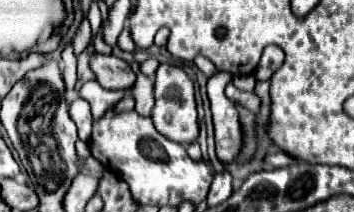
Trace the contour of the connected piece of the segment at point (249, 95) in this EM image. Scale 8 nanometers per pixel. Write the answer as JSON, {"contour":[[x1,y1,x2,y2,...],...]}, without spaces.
{"contour":[[229,84,229,86,225,88,225,94,227,94,229,100,245,106,245,108,251,110,251,112,257,112,257,110,259,110,259,98,257,98,253,92,243,92,243,90,237,90,233,84]]}

